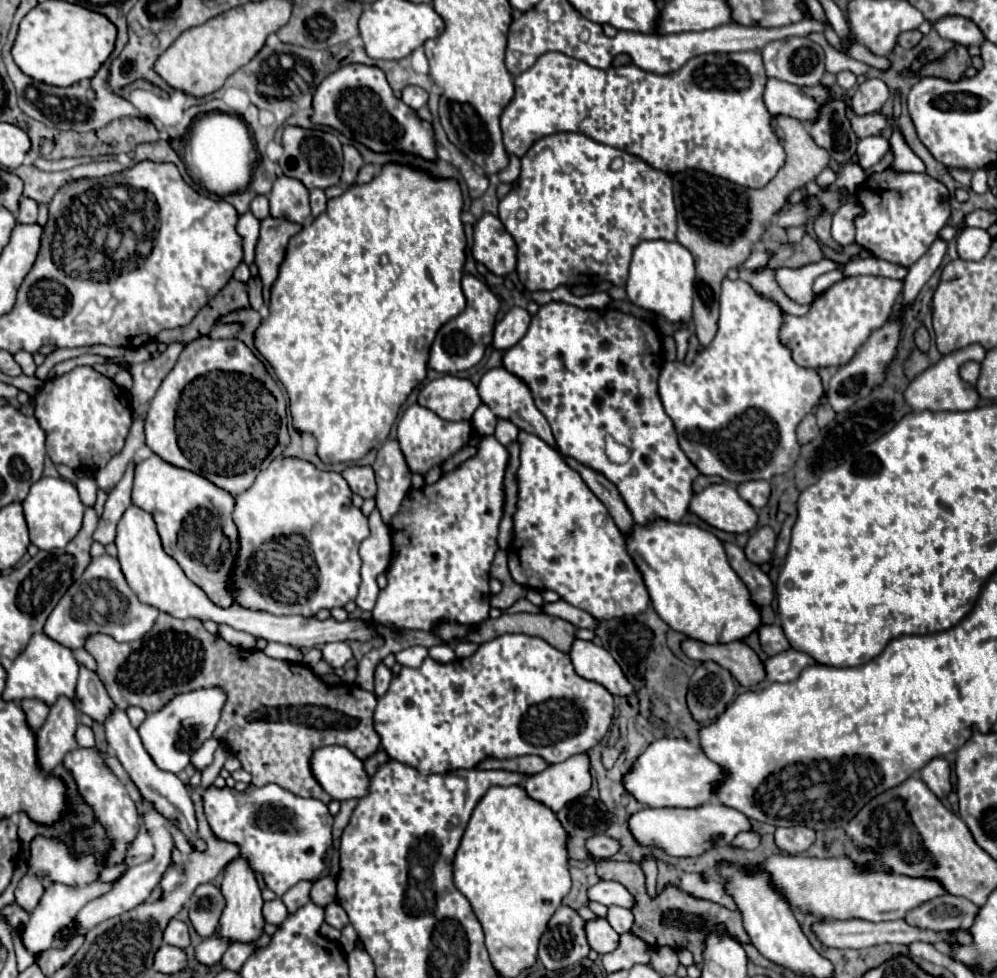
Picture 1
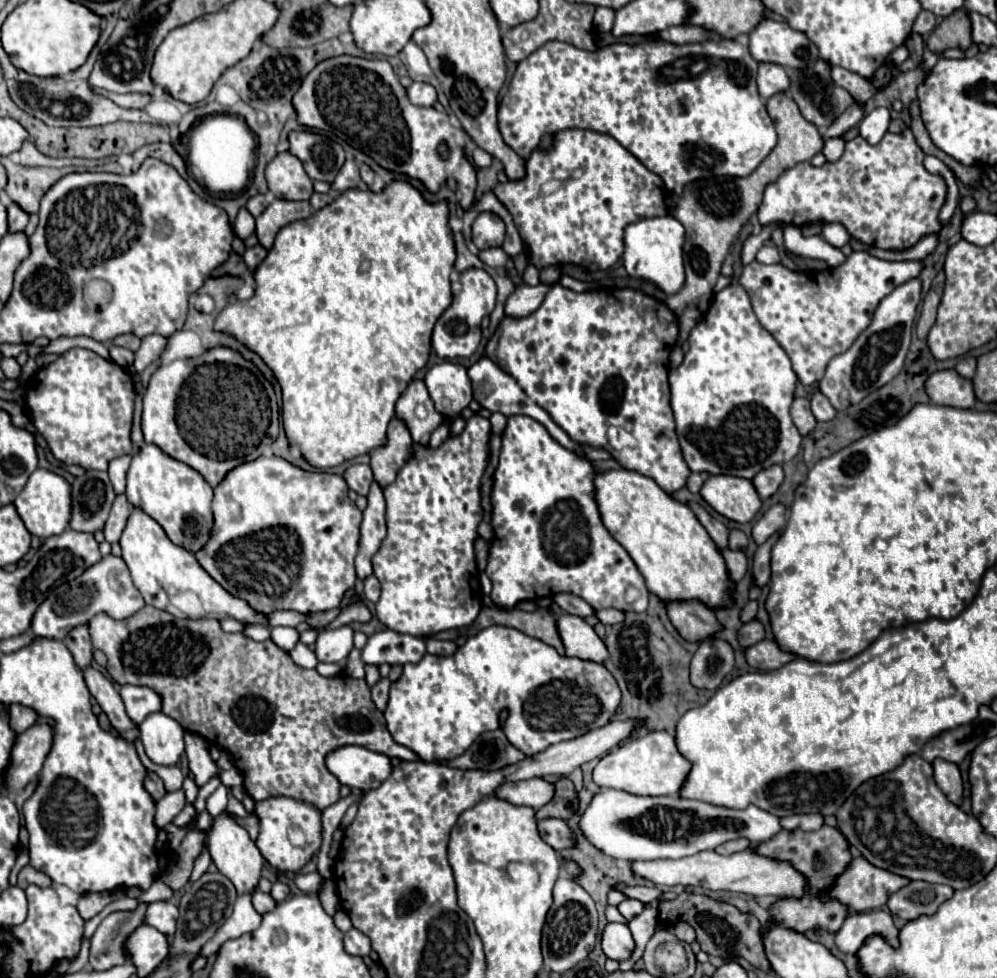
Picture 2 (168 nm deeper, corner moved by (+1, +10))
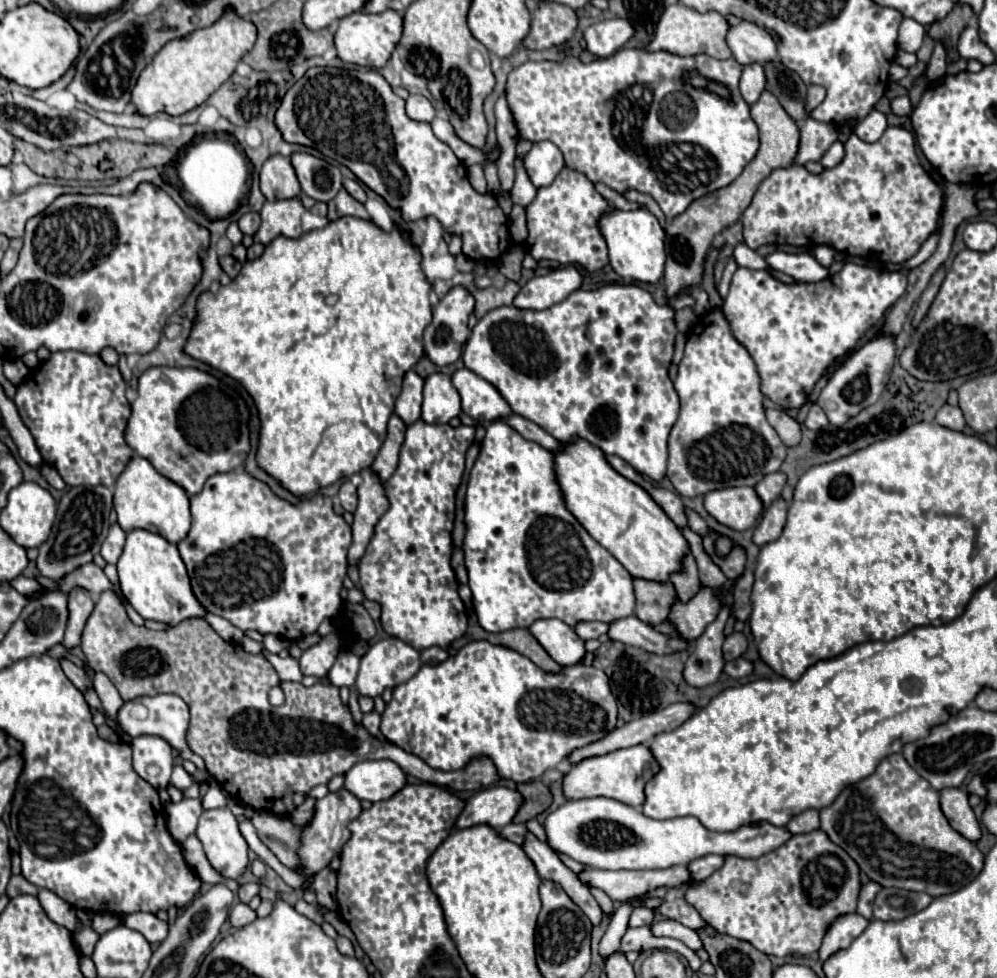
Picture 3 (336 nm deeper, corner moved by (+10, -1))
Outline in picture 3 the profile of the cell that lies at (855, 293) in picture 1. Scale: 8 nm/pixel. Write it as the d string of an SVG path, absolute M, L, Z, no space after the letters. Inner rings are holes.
M844 264L844 268L828 276L826 280L814 284L784 284L772 278L766 270L750 270L738 268L732 276L730 292L724 300L722 312L732 328L732 336L748 350L752 356L758 376L760 376L760 390L772 402L782 404L784 408L800 408L818 378L824 370L832 364L834 358L846 354L854 348L862 336L872 330L878 322L884 320L886 310L906 292L906 276L898 272L876 270L858 264Z

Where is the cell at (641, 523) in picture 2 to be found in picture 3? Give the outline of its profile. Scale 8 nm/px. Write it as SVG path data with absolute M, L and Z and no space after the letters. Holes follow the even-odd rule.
M576 438L574 442L564 442L562 452L554 454L554 478L560 486L566 508L586 528L586 532L600 546L604 546L632 576L642 574L642 578L666 578L668 580L672 572L680 570L680 558L684 558L684 554L688 554L690 550L678 526L674 526L674 522L670 522L670 518L666 518L666 514L662 514L662 510L654 506L654 500L650 498L650 494L646 494L646 490L622 478L622 474L618 474L608 464L606 454L598 446L582 438Z

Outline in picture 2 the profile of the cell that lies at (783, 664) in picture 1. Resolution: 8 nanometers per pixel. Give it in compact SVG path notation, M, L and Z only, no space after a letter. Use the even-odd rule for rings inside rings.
M763 639L757 645L749 647L745 657L751 667L755 667L759 671L773 671L773 669L779 669L785 663L793 661L797 655L783 651L775 639Z

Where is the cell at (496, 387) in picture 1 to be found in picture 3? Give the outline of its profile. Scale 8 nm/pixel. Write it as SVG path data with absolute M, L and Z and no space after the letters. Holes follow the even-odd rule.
M456 370L452 374L452 384L460 394L462 412L472 420L492 422L496 418L512 414L508 402L498 394L498 390L472 370Z

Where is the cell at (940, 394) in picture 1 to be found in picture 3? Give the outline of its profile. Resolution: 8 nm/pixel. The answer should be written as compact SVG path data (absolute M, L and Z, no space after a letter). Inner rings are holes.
M944 404L938 414L936 414L936 424L944 426L944 428L950 428L950 430L956 430L956 432L962 432L966 422L964 422L964 414L960 408L956 406L950 406L950 404Z

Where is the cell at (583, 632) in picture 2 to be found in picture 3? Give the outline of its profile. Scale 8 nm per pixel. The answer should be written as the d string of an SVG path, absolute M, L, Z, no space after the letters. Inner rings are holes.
M558 618L534 620L528 630L560 666L574 666L586 656L584 642Z

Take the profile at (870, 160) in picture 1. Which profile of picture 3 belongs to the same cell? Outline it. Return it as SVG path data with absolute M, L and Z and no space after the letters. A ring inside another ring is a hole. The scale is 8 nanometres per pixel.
M872 110L858 126L856 126L856 134L858 134L858 138L862 138L864 142L876 142L882 134L884 134L884 130L888 128L888 124L886 124L886 116L882 114L882 112L878 112L878 110Z

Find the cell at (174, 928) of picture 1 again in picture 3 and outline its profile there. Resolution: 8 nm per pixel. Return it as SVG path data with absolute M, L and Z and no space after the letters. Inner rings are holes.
M134 912L122 916L122 924L140 932L148 942L162 942L168 934L168 924L158 920L154 914L146 912Z

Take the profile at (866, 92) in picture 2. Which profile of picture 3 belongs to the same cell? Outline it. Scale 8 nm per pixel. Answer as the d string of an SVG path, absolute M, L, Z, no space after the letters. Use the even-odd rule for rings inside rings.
M808 86L808 92L806 92L806 102L804 102L806 112L814 110L814 108L822 102L822 98L824 98L824 96L826 96L826 90L824 90L822 86Z

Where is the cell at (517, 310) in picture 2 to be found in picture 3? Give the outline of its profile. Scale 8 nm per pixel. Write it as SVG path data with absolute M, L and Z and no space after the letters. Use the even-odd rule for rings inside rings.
M566 266L546 276L536 276L522 286L520 294L514 300L514 306L530 308L530 310L550 308L552 304L562 302L574 290L578 290L582 280L584 276L576 266Z

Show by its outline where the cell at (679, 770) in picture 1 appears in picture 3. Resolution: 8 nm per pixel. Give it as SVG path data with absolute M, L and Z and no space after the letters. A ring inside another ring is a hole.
M638 744L608 752L604 756L590 756L578 764L572 764L562 778L562 792L568 800L604 796L604 798L614 798L618 802L626 802L628 806L640 806L642 786L646 784L646 778L652 778L656 772L658 764L654 762L650 748L646 744Z

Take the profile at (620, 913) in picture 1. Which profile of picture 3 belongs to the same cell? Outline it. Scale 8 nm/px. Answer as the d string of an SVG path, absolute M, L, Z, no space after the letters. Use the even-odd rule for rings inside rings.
M640 906L638 910L634 910L634 914L630 916L630 926L636 928L636 926L650 926L654 922L654 910L646 908L646 906Z

